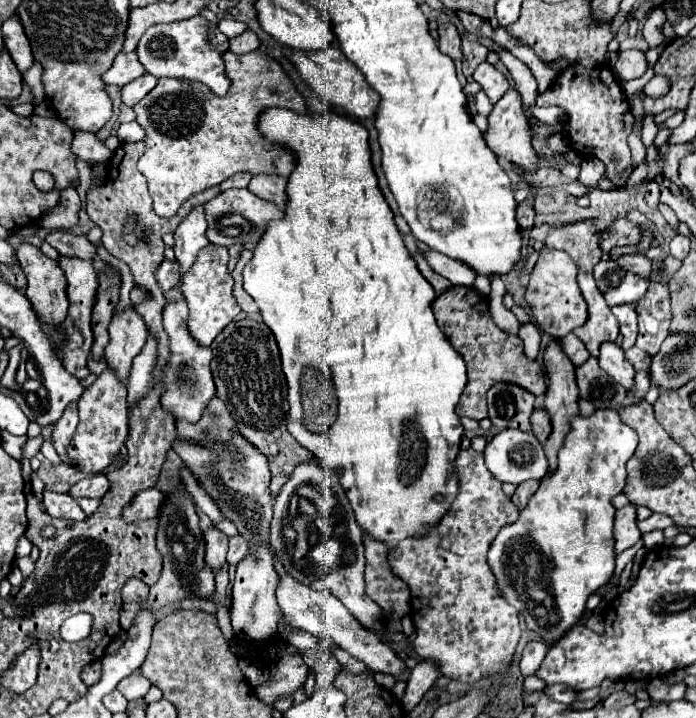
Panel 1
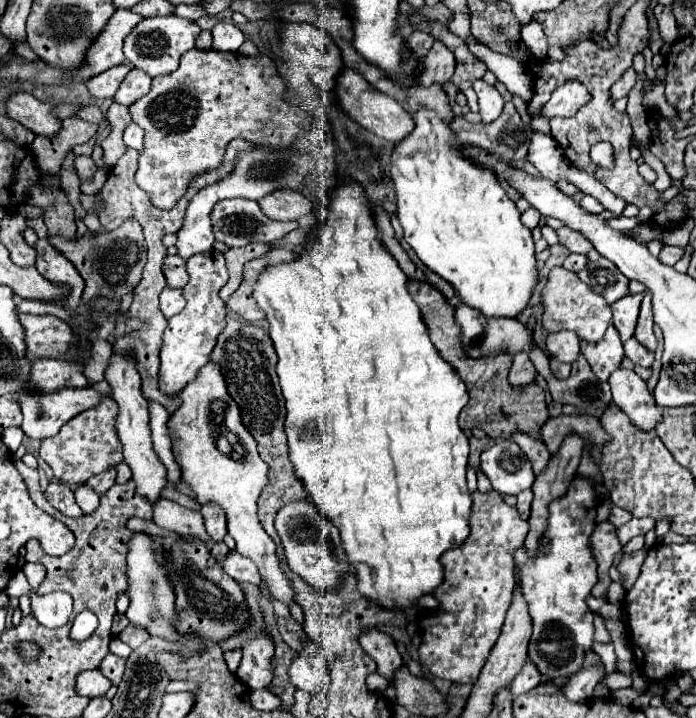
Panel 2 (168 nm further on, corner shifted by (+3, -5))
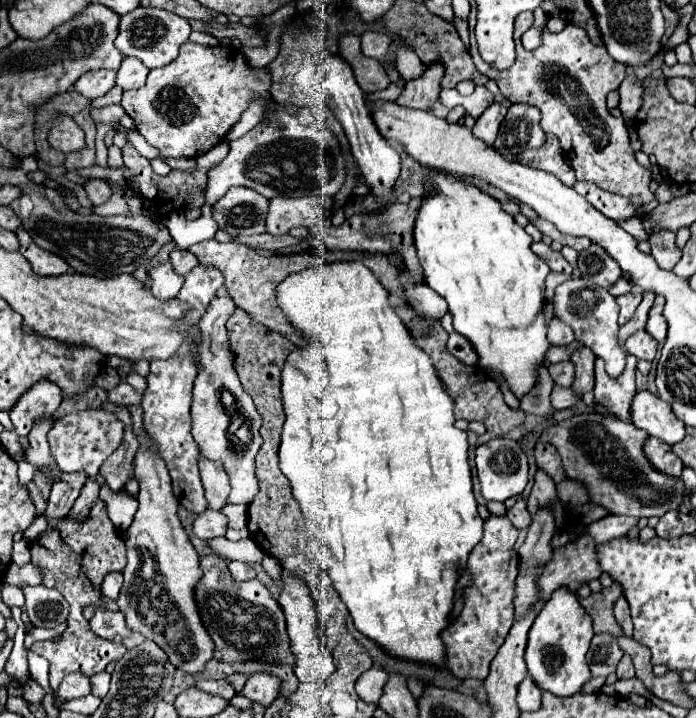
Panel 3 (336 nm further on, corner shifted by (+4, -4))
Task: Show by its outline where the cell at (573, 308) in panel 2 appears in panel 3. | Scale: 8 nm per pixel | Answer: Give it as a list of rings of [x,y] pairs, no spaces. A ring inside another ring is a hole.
[[[579,278],[579,280],[567,280],[555,290],[555,316],[569,324],[575,332],[575,340],[579,340],[583,346],[591,348],[595,356],[603,358],[607,364],[607,372],[613,378],[619,378],[625,370],[627,352],[619,344],[619,324],[617,324],[617,302],[605,288],[597,288],[597,284]]]

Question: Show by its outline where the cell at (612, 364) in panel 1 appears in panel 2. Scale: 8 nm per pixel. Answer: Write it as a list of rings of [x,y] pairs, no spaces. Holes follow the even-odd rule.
[[[618,367],[610,375],[608,383],[612,387],[614,403],[630,417],[636,427],[644,431],[656,427],[662,413],[658,411],[654,397],[648,393],[646,383],[636,375],[636,371]]]

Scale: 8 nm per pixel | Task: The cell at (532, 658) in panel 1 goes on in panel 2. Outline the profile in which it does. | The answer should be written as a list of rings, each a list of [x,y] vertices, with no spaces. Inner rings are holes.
[[[526,661],[526,665],[522,667],[522,671],[516,675],[516,679],[512,681],[510,685],[510,691],[512,695],[520,695],[520,693],[526,693],[534,687],[538,687],[542,681],[542,675],[538,673],[538,669],[534,669],[534,663],[532,661]]]

